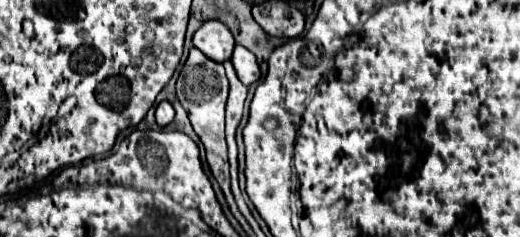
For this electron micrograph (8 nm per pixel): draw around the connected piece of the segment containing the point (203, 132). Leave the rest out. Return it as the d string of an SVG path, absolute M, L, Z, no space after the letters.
M191 47L189 57L179 73L177 79L177 97L181 101L181 105L185 107L185 111L189 113L189 121L197 133L197 137L201 139L205 153L207 153L207 163L209 169L213 173L213 177L217 179L229 209L233 211L233 215L243 221L233 193L231 193L231 177L229 177L229 161L227 161L227 143L225 143L225 101L227 101L227 91L229 91L229 81L225 77L225 69L221 63L211 61L209 57L205 57L197 47Z

